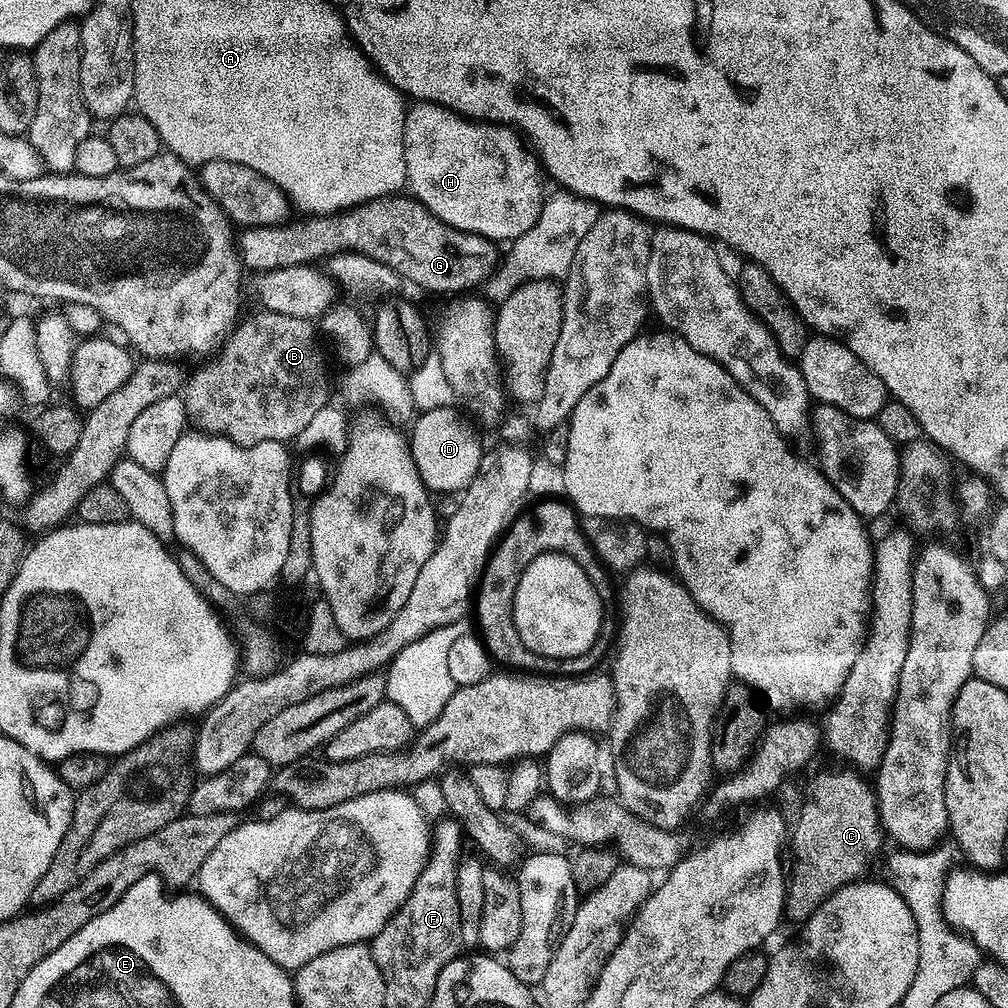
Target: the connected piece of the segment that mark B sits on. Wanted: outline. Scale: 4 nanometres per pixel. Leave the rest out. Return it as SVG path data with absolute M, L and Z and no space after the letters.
M259 310L248 320L241 319L231 331L231 334L225 339L225 346L219 349L220 354L216 360L209 362L205 368L197 370L193 376L187 377L186 383L182 388L182 399L184 401L184 415L187 423L192 424L193 429L199 430L201 433L209 436L225 436L230 442L246 446L254 446L258 442L292 442L295 441L296 435L314 419L314 414L318 414L318 410L329 407L328 391L333 391L334 384L328 381L328 364L324 361L324 352L320 349L320 344L316 341L316 332L318 328L313 321L302 318L294 318L290 314L278 314L277 312L269 312L267 310Z

